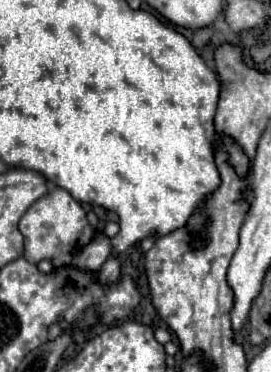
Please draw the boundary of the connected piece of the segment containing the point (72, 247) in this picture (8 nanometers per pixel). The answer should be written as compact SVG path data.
M52 188L46 196L34 202L26 214L20 218L20 232L24 236L24 258L32 264L40 260L52 260L54 268L68 266L74 258L74 252L88 244L96 230L88 224L86 212L66 190Z

